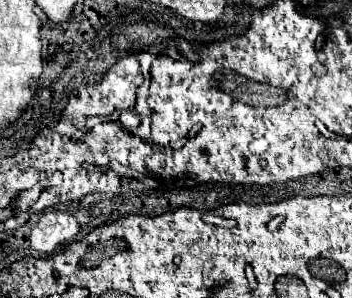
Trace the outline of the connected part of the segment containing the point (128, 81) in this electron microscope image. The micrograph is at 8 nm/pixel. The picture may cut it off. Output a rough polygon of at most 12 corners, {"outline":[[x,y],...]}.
{"outline":[[137,54],[99,84],[83,86],[77,108],[89,116],[133,110],[143,74]]}

